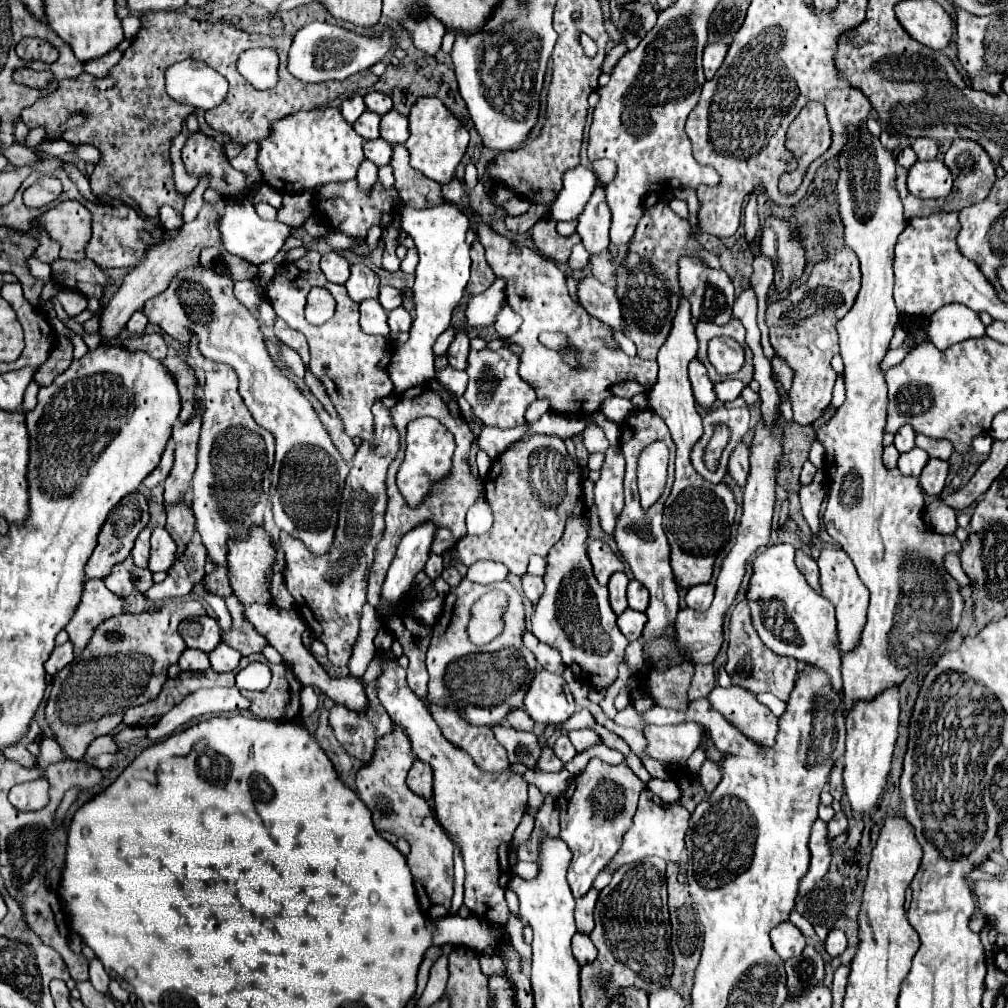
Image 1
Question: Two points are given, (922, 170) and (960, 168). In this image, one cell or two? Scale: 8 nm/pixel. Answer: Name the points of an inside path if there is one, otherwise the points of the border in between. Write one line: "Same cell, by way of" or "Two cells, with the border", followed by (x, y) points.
Two cells, with the border (908, 170), (907, 187), (914, 198), (921, 198), (922, 200), (946, 199), (952, 189), (952, 175), (944, 161)

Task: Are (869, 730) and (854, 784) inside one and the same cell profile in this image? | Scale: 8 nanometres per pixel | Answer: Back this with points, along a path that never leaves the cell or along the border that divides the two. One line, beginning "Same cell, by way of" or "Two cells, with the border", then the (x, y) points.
Same cell, by way of (873, 737), (854, 782)

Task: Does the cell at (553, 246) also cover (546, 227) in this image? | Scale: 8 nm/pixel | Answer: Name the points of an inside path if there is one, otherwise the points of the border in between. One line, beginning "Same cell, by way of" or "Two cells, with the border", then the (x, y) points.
Same cell, by way of (548, 237)

